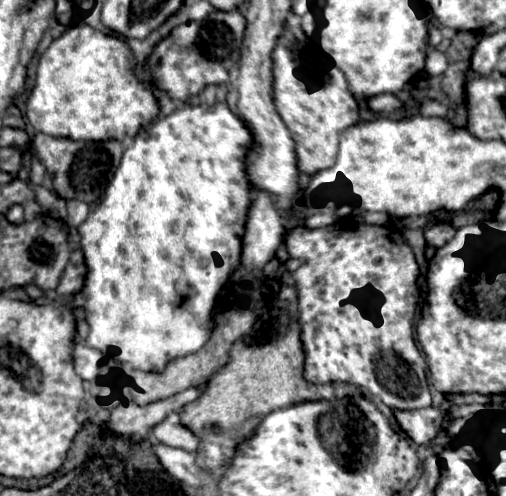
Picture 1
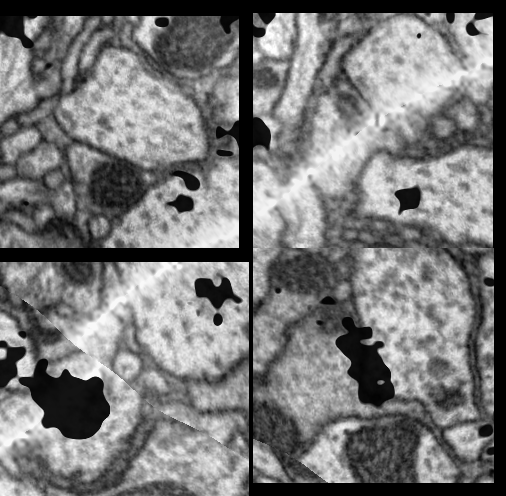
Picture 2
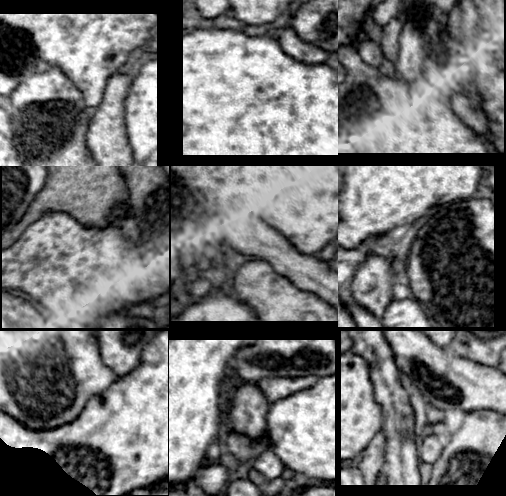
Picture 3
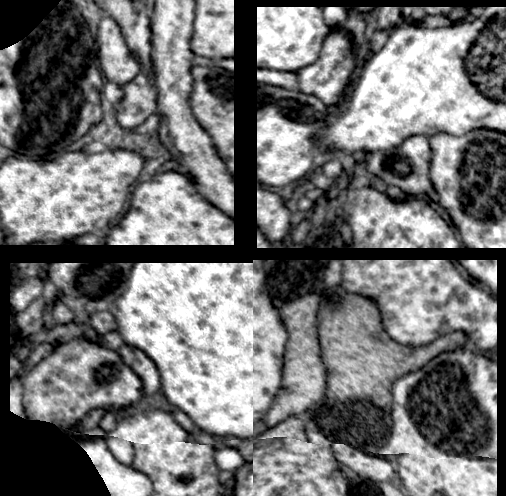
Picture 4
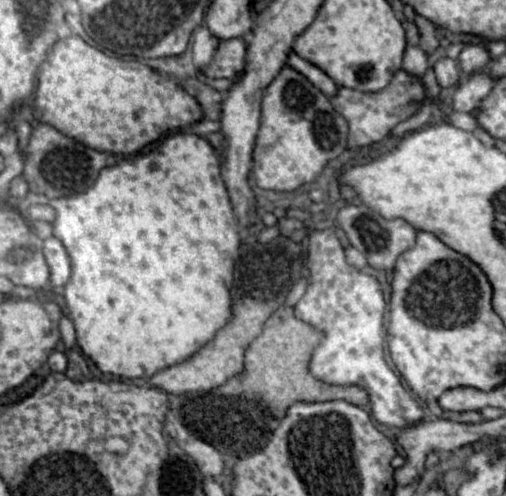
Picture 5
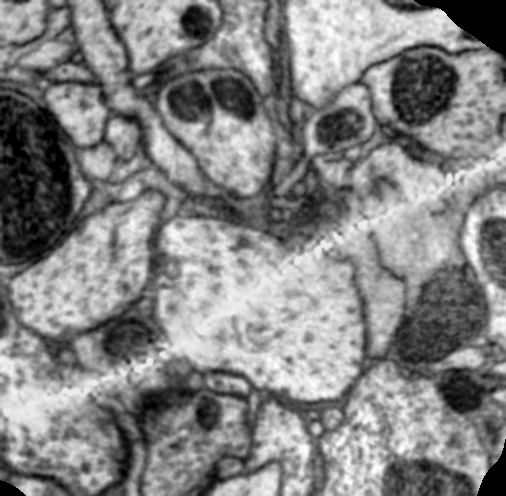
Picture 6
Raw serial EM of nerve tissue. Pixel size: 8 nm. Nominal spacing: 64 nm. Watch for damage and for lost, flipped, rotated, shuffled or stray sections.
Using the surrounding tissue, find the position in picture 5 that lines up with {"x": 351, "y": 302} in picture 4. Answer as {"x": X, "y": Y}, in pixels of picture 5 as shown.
{"x": 289, "y": 330}

